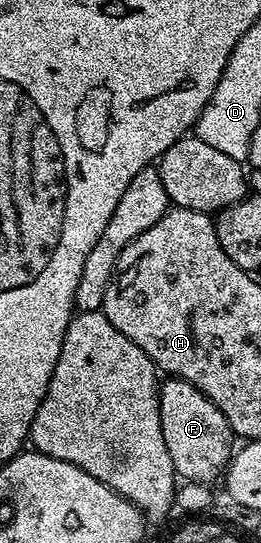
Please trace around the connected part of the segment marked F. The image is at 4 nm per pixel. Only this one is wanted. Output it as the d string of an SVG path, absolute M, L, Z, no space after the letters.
M166 377L159 389L163 440L167 444L167 452L171 452L171 464L178 475L185 482L213 484L216 478L218 481L224 475L235 450L235 435L223 412L219 412L219 408L215 408L215 404L211 404L211 400L199 392L199 388L181 378Z

